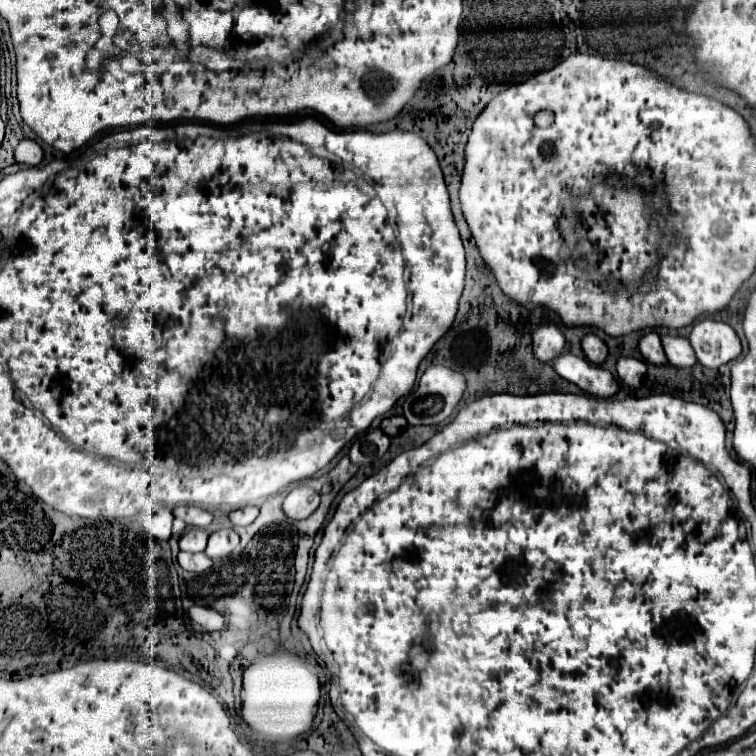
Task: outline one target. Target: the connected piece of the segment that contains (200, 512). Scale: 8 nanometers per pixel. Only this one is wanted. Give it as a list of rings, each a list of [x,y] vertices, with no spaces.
[[[176,505],[172,509],[172,513],[174,513],[174,517],[186,521],[186,525],[190,525],[190,527],[206,529],[212,523],[212,513],[198,505]]]

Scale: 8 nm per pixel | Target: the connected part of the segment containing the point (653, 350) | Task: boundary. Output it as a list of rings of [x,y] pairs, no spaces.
[[[648,333],[640,339],[640,353],[642,357],[652,363],[652,365],[658,365],[658,367],[664,367],[668,365],[668,359],[666,359],[666,353],[664,353],[664,347],[662,347],[662,341],[656,333]]]

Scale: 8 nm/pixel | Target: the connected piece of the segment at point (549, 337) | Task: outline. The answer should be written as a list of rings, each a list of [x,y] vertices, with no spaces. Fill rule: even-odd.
[[[546,321],[534,331],[534,357],[540,363],[552,363],[556,355],[564,349],[564,335],[556,323]]]

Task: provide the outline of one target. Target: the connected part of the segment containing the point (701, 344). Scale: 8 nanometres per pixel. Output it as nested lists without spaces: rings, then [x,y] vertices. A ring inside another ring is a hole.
[[[702,319],[694,325],[690,343],[696,351],[698,363],[710,369],[716,369],[742,353],[742,345],[738,335],[730,325],[718,319]]]

